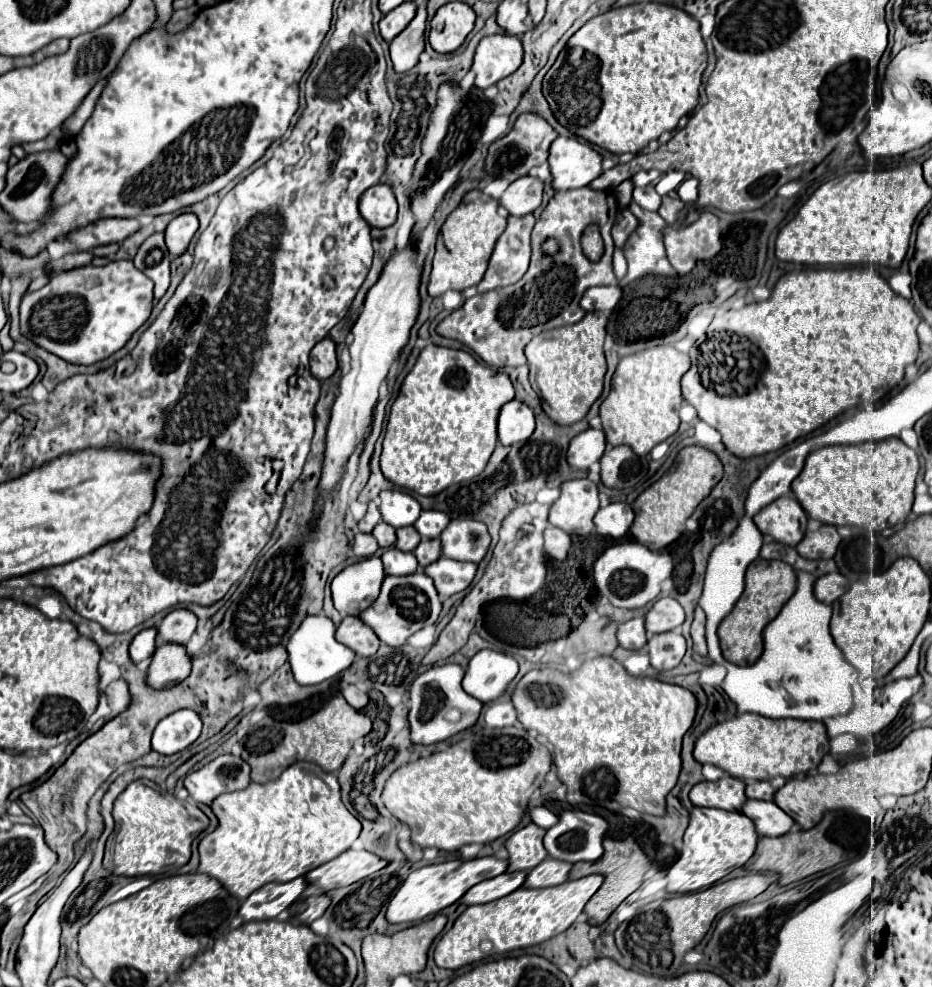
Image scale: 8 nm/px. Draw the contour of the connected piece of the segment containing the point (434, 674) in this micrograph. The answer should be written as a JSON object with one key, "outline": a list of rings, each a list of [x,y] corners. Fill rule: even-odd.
{"outline":[[[443,664],[433,666],[427,672],[423,672],[413,684],[411,684],[411,710],[409,710],[409,726],[411,726],[411,742],[413,744],[437,744],[447,740],[449,736],[471,728],[481,712],[481,704],[463,692],[461,680],[463,680],[463,668],[457,664]],[[451,708],[461,710],[461,718],[457,722],[447,722],[445,712]]]}

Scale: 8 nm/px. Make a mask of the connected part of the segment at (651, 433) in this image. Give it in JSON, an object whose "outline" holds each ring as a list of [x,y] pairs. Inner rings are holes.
{"outline":[[[655,346],[621,358],[611,392],[601,404],[601,422],[605,438],[611,446],[629,446],[637,456],[647,456],[653,446],[673,436],[679,428],[679,408],[683,402],[681,396],[681,378],[689,370],[691,360],[687,354],[679,352],[675,346]]]}

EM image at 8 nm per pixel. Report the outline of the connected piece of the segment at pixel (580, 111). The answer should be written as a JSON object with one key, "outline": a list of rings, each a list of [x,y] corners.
{"outline":[[[633,4],[595,16],[579,28],[545,74],[543,94],[557,122],[575,136],[613,154],[637,154],[651,140],[659,140],[663,132],[675,130],[679,118],[695,110],[705,68],[707,50],[693,16],[667,4]]]}

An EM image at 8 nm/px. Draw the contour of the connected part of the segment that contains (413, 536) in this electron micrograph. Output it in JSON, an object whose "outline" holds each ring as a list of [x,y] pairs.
{"outline":[[[413,526],[407,528],[397,528],[397,540],[395,540],[395,548],[403,550],[403,552],[413,552],[415,546],[421,542],[419,532]]]}

